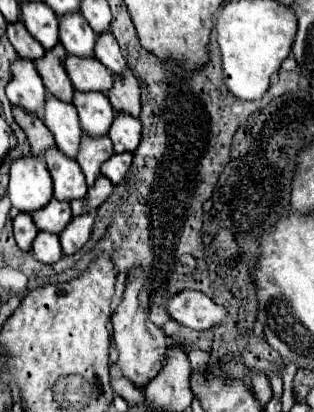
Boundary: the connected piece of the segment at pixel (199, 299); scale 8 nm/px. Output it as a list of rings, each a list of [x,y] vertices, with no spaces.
[[[184,289],[176,293],[166,303],[166,311],[172,319],[182,323],[184,327],[204,331],[226,319],[224,307],[216,305],[208,295],[194,289]]]

